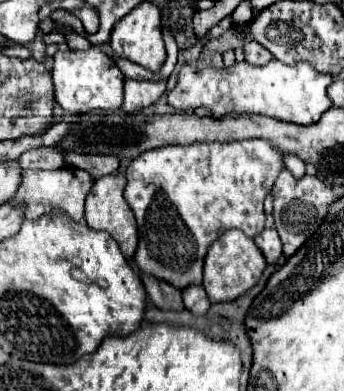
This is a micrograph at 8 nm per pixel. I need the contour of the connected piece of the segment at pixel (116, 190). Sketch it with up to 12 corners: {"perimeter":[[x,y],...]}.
{"perimeter":[[103,176],[87,196],[85,222],[109,232],[131,260],[137,224],[123,198],[127,178]]}

